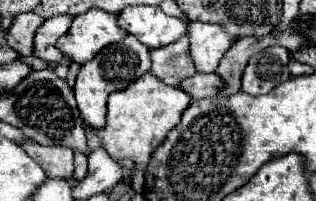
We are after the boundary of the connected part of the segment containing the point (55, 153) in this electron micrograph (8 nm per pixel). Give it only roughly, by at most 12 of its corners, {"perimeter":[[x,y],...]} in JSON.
{"perimeter":[[32,139],[20,145],[48,177],[72,177],[70,147],[44,147]]}

